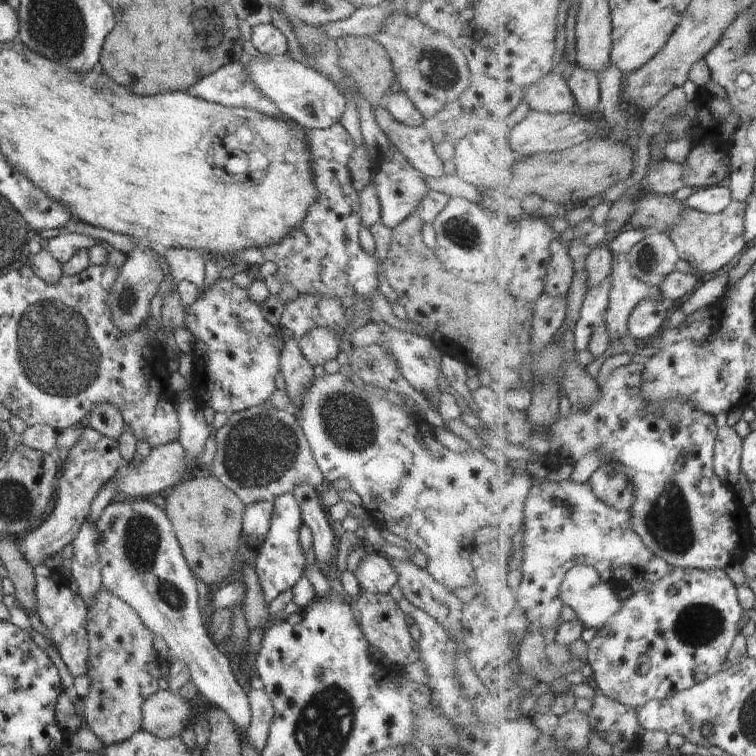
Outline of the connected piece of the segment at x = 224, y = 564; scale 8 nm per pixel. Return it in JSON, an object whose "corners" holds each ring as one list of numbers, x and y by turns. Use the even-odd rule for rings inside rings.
{"corners":[[206,476,201,478,191,477,176,486,173,486,170,495,162,501,163,509,172,526,174,534,180,544,180,548,192,574,211,589,215,590,219,587,224,578,230,575,236,564,236,555,238,554,238,543,243,537,243,520,244,507,243,502,236,496,232,490,228,490,222,481,214,476]]}

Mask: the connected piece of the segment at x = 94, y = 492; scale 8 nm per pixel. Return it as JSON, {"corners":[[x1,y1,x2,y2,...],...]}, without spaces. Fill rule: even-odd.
{"corners":[[88,426,83,428,80,438,74,442,72,448,68,450,68,456,61,462,58,486,56,486,56,502,54,502,52,514,42,524,39,524,36,530,31,530,18,540,20,552,30,566,46,564,66,544,70,544,74,540,90,513,92,500,96,498,103,486,114,478,116,470,121,467,122,463,123,459,118,450,117,440,102,436]]}

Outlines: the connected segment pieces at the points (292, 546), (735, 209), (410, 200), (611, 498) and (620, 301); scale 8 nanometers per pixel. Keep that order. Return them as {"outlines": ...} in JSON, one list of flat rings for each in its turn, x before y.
{"outlines":[[[286,493,278,496,273,502,270,530,259,548,258,556,254,559,256,576,264,592,264,600,267,604,277,598,282,592,293,588,304,574,306,559,299,543,299,528,302,526,301,510,294,494]],[[734,200,730,204,730,208,726,208,718,214,702,212,687,206,682,222,676,228,668,230,667,233,678,246,678,252,682,259,697,269,697,273,718,272,720,268,732,264,732,260,736,260,748,248,746,246,748,244,746,242,747,210,748,200,746,202]],[[392,144,388,146,390,152,392,152,392,158,388,160,386,156,378,156,376,160,376,171,374,174,374,192,380,200,380,206,382,210,381,223,388,228,393,229,398,226,405,218,408,218,410,214,416,212,420,200,424,198,424,194,430,192,430,187,424,182,424,178,421,176,421,172,415,169,407,158,402,156,402,152,398,152]],[[604,463,588,484,593,486,594,492,602,502,607,502,612,508,632,511,638,490,630,482,630,478,624,472,620,472,618,464]],[[613,253,614,270,611,277,614,286,610,290,612,294,610,294,610,310,607,320,612,341,618,344,629,335,630,320,638,303,650,297,662,297,662,291,660,287,652,288,634,276,630,254]]]}

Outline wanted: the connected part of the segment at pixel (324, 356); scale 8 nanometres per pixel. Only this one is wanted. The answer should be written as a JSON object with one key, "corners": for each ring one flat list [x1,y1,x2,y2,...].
{"corners":[[314,328,299,340,302,356,314,366,324,366,343,350,334,328]]}

